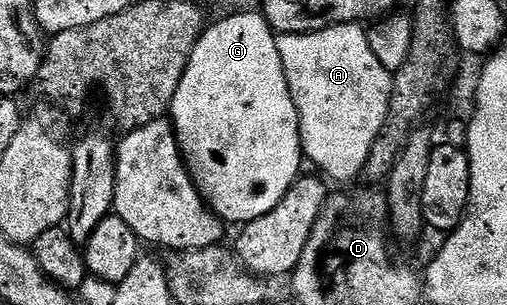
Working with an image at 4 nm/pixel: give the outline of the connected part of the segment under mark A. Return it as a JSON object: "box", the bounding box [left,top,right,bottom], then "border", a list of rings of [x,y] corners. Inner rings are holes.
{"box":[276,22,393,185],"border":[[[359,22],[333,23],[321,31],[307,31],[301,35],[277,34],[276,44],[278,57],[282,57],[282,69],[286,73],[288,88],[298,109],[303,158],[321,167],[329,180],[337,179],[340,185],[351,184],[348,182],[363,172],[370,149],[388,119],[393,72],[384,67],[378,57],[374,57],[367,30]]]}

